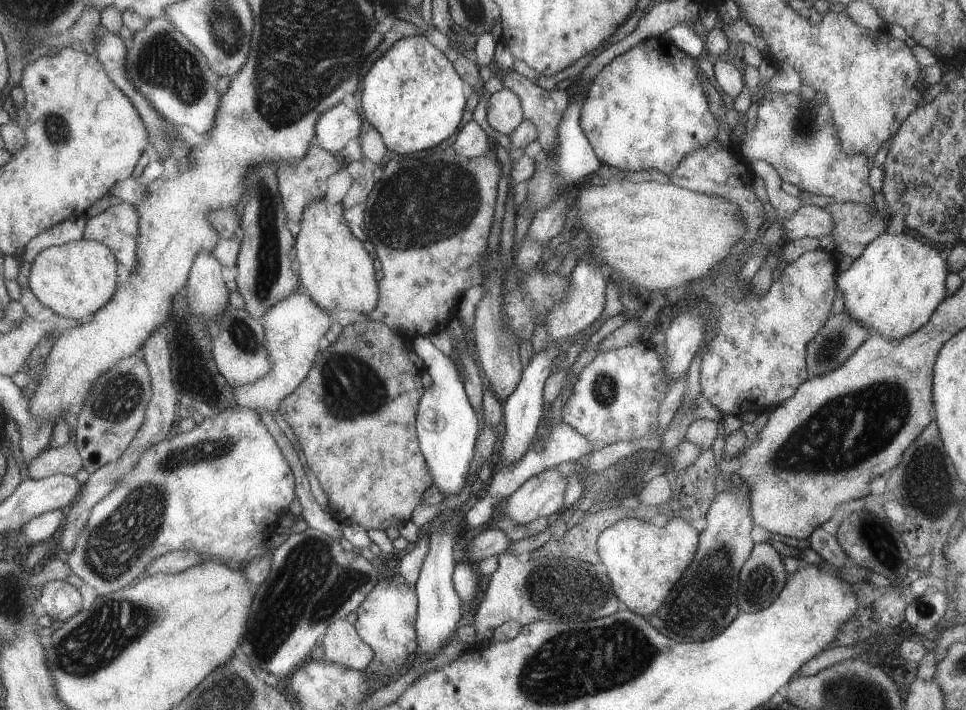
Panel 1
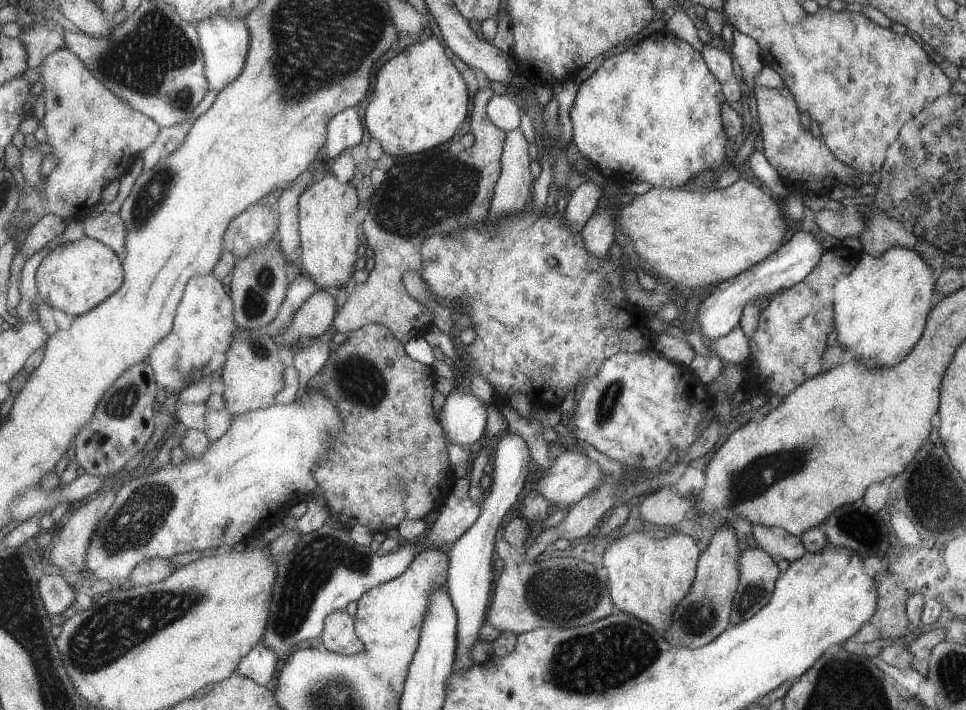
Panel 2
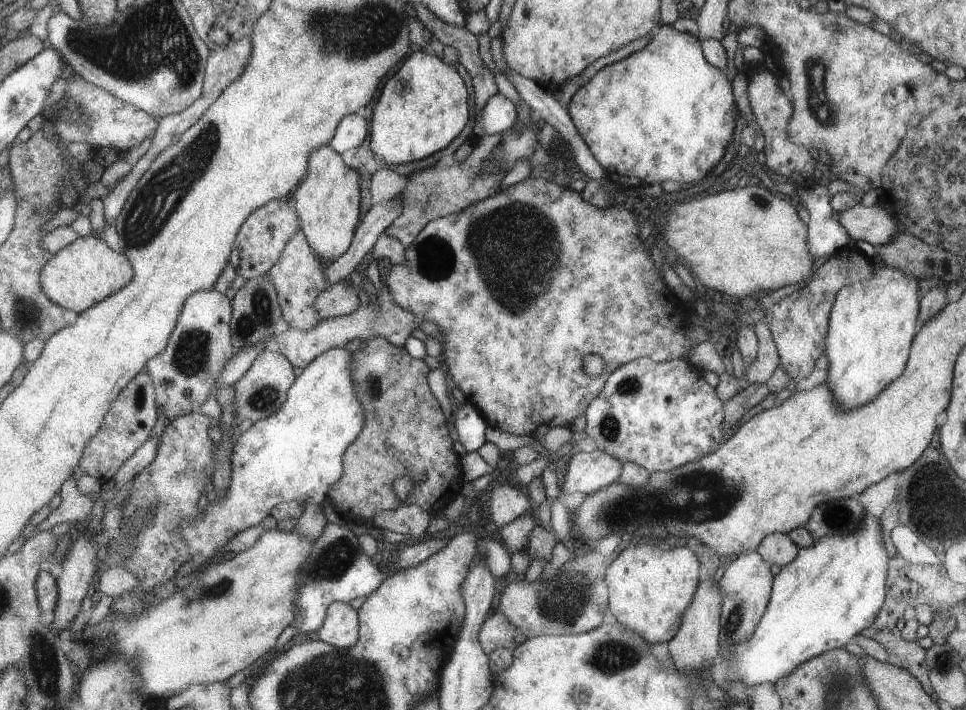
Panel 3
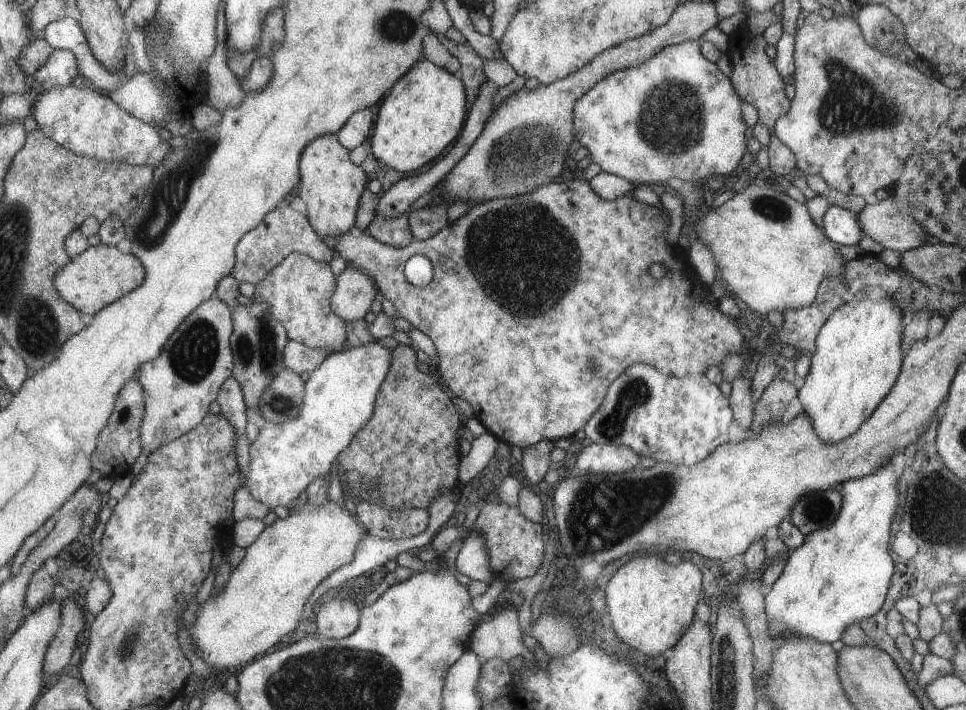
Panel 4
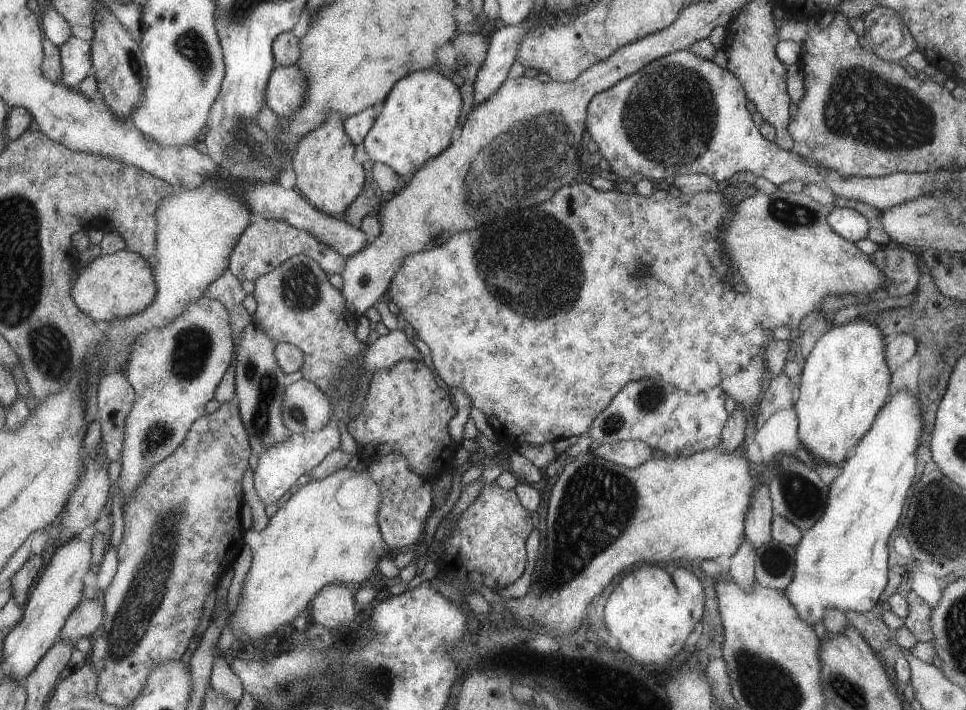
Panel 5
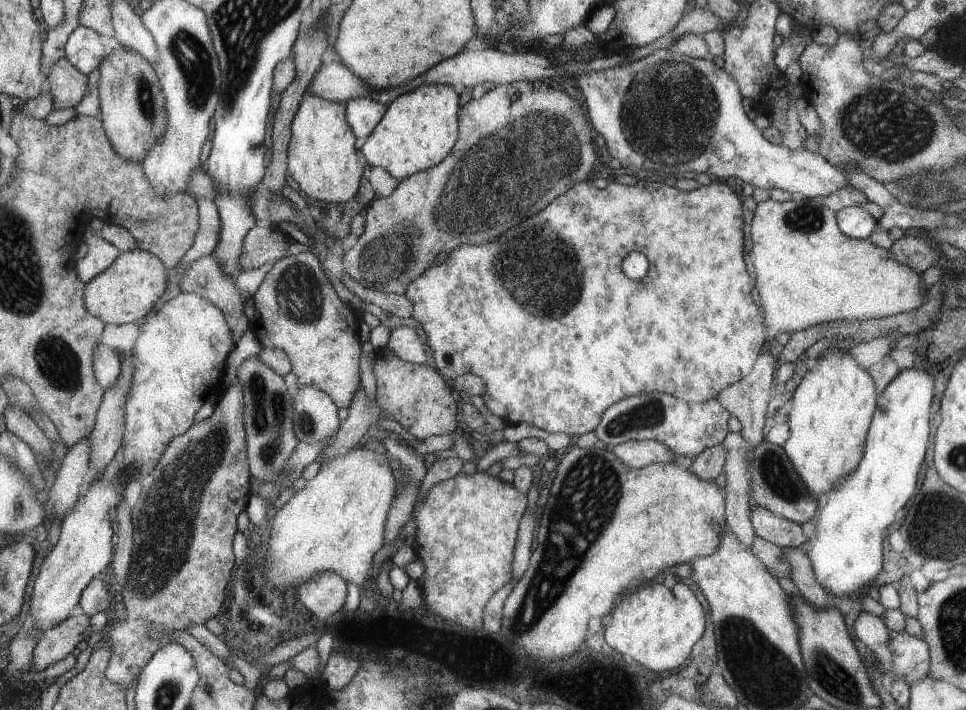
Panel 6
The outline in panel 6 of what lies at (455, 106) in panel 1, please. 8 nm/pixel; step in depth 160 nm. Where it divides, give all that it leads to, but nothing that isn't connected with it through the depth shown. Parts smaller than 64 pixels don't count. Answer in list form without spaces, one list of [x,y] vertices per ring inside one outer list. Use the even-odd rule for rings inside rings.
[[[429,83],[407,91],[388,103],[389,108],[360,151],[366,163],[384,168],[400,181],[444,160],[457,140],[459,100],[449,85]]]

